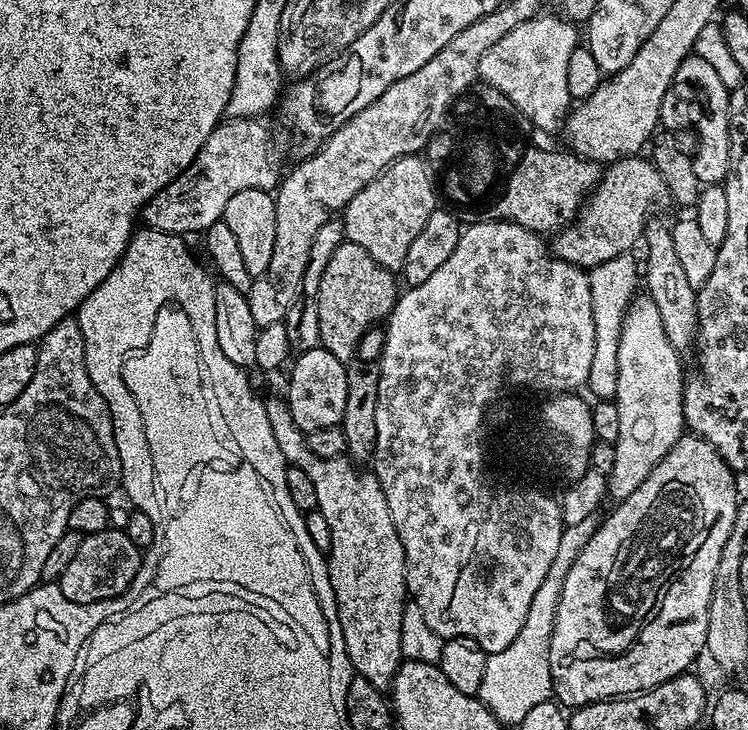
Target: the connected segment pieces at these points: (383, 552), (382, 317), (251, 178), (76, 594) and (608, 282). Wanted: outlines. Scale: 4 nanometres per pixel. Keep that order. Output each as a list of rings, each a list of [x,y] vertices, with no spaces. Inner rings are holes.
[[[283,395],[267,397],[264,405],[266,418],[270,418],[270,427],[278,442],[278,450],[282,450],[284,461],[293,468],[306,470],[310,482],[314,482],[314,494],[318,494],[318,508],[330,525],[330,546],[326,555],[334,598],[337,599],[334,620],[342,628],[346,652],[353,663],[355,675],[366,678],[366,682],[371,682],[381,690],[391,689],[392,679],[402,663],[402,620],[409,594],[406,586],[406,554],[402,550],[398,530],[394,530],[394,518],[390,518],[386,494],[382,494],[382,486],[375,471],[363,472],[365,469],[353,463],[347,455],[318,458],[318,454],[309,450],[306,433],[294,422],[294,414],[290,414],[290,406]]]
[[[347,242],[340,244],[338,250],[330,254],[330,262],[326,262],[326,270],[322,270],[322,282],[318,282],[319,347],[345,362],[357,359],[362,336],[372,327],[387,321],[396,304],[396,280],[394,273],[374,262],[362,246]]]
[[[228,118],[217,124],[202,150],[198,150],[194,162],[146,202],[142,210],[143,227],[182,237],[187,237],[188,232],[202,234],[214,226],[214,222],[224,219],[226,202],[230,202],[234,194],[241,190],[275,189],[282,179],[280,156],[276,153],[272,132],[264,122],[260,118]]]
[[[109,526],[94,534],[84,537],[78,554],[71,559],[70,566],[62,571],[58,581],[62,594],[70,598],[70,602],[89,604],[103,600],[115,600],[134,582],[134,574],[138,574],[142,550],[130,542],[123,527]]]
[[[631,255],[610,258],[602,266],[588,272],[588,281],[592,287],[592,309],[594,310],[594,362],[590,362],[590,374],[586,385],[587,391],[593,392],[596,398],[612,398],[616,394],[618,378],[618,346],[620,331],[624,325],[624,316],[629,305],[637,295],[638,264],[632,261]]]

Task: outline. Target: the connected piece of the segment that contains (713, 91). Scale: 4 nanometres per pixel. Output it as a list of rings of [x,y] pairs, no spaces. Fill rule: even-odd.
[[[690,55],[684,59],[682,66],[674,74],[660,106],[660,124],[668,130],[681,130],[680,128],[693,128],[700,135],[696,144],[696,152],[692,156],[694,174],[698,174],[701,185],[723,184],[728,176],[728,159],[730,158],[730,138],[728,137],[728,94],[730,89],[722,86],[722,78],[710,67],[706,58]]]

